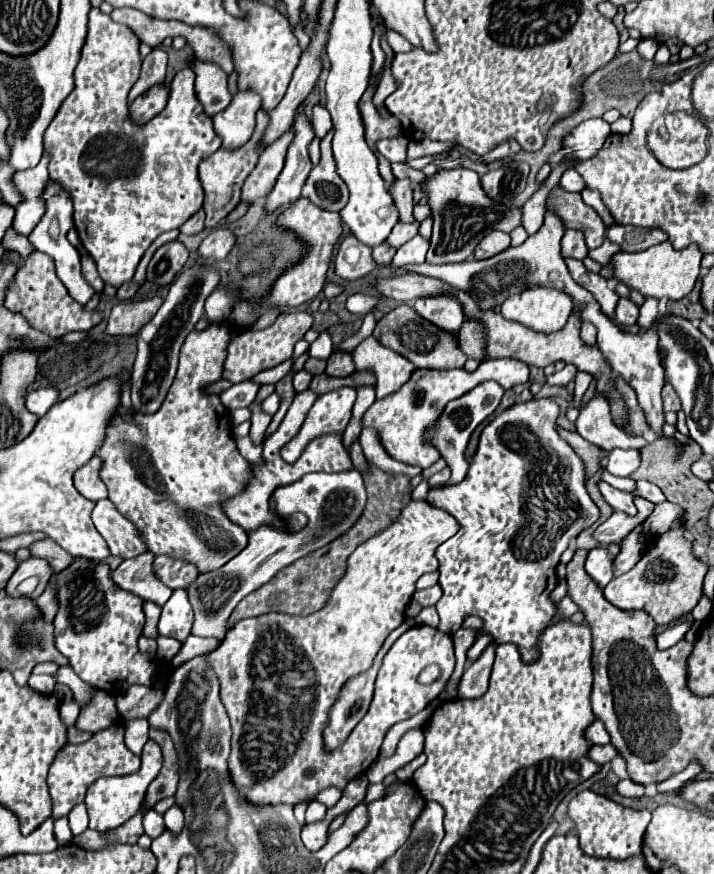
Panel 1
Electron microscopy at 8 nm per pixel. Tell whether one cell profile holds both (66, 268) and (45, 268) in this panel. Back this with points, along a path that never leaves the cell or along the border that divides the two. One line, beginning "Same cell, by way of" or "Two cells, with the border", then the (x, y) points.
Two cells, with the border (36, 251), (44, 252), (53, 258), (57, 276), (69, 291), (71, 298), (85, 305)

